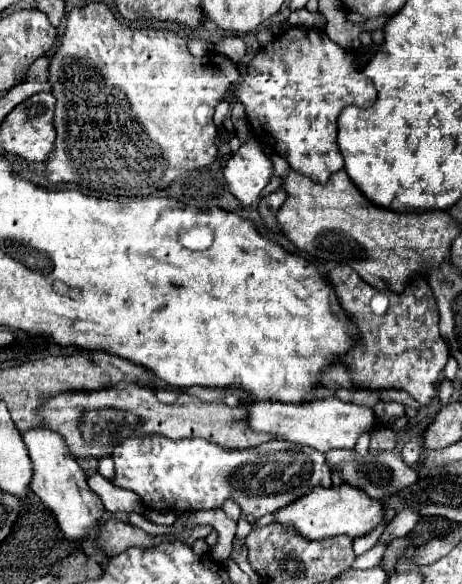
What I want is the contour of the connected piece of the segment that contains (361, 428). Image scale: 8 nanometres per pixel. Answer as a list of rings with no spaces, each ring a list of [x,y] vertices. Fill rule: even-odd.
[[[327,396],[327,398],[317,398],[309,402],[253,402],[247,404],[249,410],[249,426],[261,434],[271,434],[271,436],[281,436],[283,440],[311,446],[321,452],[329,452],[335,448],[347,448],[351,450],[357,444],[357,438],[363,432],[371,432],[377,428],[377,414],[373,408],[343,402],[337,396]]]

